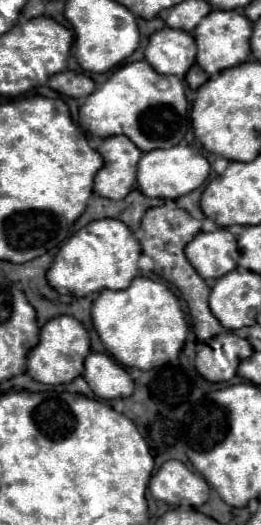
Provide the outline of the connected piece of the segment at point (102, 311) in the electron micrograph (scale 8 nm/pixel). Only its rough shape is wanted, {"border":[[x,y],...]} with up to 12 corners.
{"border":[[135,277],[101,291],[93,325],[127,371],[173,363],[187,337],[179,299]]}

